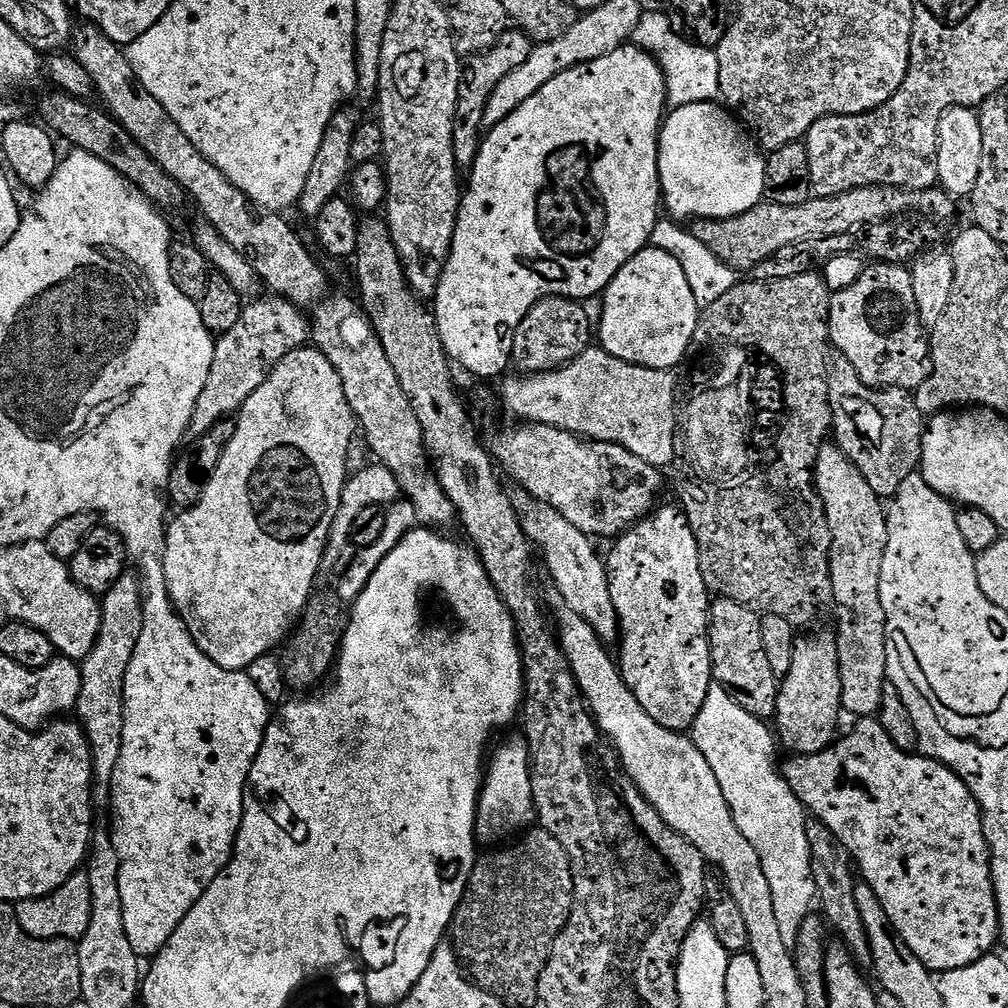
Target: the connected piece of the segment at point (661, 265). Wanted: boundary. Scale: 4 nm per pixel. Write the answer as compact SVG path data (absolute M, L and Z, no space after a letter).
M647 247L643 248L622 270L618 270L607 288L602 293L604 309L598 316L598 344L599 347L611 354L614 358L622 358L627 364L637 364L643 368L679 369L684 355L689 355L693 347L694 330L700 321L700 308L695 301L694 293L690 290L690 283L686 278L686 270L679 264L676 257L672 257L666 250Z

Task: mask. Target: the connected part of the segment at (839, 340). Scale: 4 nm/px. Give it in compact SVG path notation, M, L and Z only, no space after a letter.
M883 262L869 263L867 267L865 267L864 273L858 278L858 282L853 282L850 286L846 286L846 290L833 292L832 301L830 302L830 318L828 319L828 338L831 347L835 349L839 355L844 356L846 362L850 362L850 366L854 366L854 370L860 375L862 382L866 382L872 388L915 390L918 386L922 386L922 382L926 382L926 378L930 378L930 374L932 373L930 336L925 329L922 318L918 314L918 302L914 302L914 282L912 281L911 271L903 264L885 264Z

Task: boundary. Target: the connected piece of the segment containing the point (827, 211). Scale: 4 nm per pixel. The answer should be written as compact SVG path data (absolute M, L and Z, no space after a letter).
M875 184L855 188L846 194L813 198L798 206L761 202L746 210L746 214L738 214L734 218L695 221L690 233L732 269L751 270L758 266L758 262L766 262L770 254L778 254L778 250L783 250L785 246L794 246L794 242L846 236L867 228L869 224L905 214L923 214L933 221L941 222L940 220L948 220L955 214L956 204L954 197L939 186L913 192L910 188Z

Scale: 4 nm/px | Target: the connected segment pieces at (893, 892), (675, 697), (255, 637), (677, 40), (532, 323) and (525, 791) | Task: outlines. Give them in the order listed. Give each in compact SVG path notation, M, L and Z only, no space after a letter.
M860 718L853 724L856 725L853 726L852 732L846 733L845 736L843 733L825 752L810 754L801 758L789 755L787 757L788 772L786 771L783 775L784 780L790 786L790 790L796 792L797 798L803 802L805 809L815 819L820 820L826 826L830 826L834 838L838 838L842 842L842 846L846 846L846 850L852 855L863 883L868 884L870 890L874 890L874 894L878 894L890 922L894 922L894 930L898 930L898 934L902 934L902 942L906 942L906 946L910 946L910 950L914 950L916 957L933 974L958 970L978 962L995 949L992 947L997 947L1000 939L1000 919L996 905L996 891L992 881L992 856L988 853L984 819L974 794L970 794L966 782L962 782L962 778L958 778L958 774L954 774L954 770L950 770L944 764L938 763L937 760L931 760L929 756L923 754L898 750L898 746L894 746L894 742L890 742L890 734L886 734L886 730L882 730L879 719Z
M657 507L648 513L644 519L633 524L626 532L620 533L616 544L612 548L612 553L607 553L606 567L608 570L608 585L610 586L610 598L614 598L614 610L620 619L620 634L618 645L620 644L620 656L618 652L618 667L626 686L638 698L638 703L642 705L642 710L658 722L658 726L666 726L666 730L674 730L681 734L687 733L698 718L702 706L706 702L706 694L713 686L712 679L712 659L710 658L710 642L708 641L708 609L710 607L710 593L702 580L702 571L699 569L698 542L695 541L694 531L683 511L679 507L663 508Z
M314 346L296 348L246 398L235 417L236 429L234 438L226 446L218 466L202 490L202 498L193 508L185 508L179 513L176 521L167 525L164 533L164 573L166 586L177 614L184 620L184 627L194 638L194 642L218 666L226 670L243 672L257 658L275 653L287 641L290 633L300 623L300 617L314 595L312 587L316 584L316 575L322 572L324 552L328 548L328 535L334 522L334 514L338 514L338 506L342 498L342 490L350 475L348 469L348 447L352 444L352 435L357 435L356 416L350 410L350 402L346 402L346 390L342 390L342 378L338 378L338 370L330 366L326 354L322 354Z
M645 11L641 15L634 33L634 43L637 48L649 52L660 63L660 69L664 71L664 81L668 87L668 104L672 108L706 104L719 97L720 71L715 51L684 40L674 31L671 19L663 11Z
M551 296L539 300L522 318L522 326L514 334L512 347L512 364L521 373L555 372L563 368L574 358L585 352L594 340L594 320L588 317L583 303L578 300L567 300L564 296Z
M517 734L510 737L496 753L494 752L487 761L484 782L480 789L480 802L476 805L476 839L492 844L488 846L511 841L536 820L536 803L532 789L532 762L527 739Z

